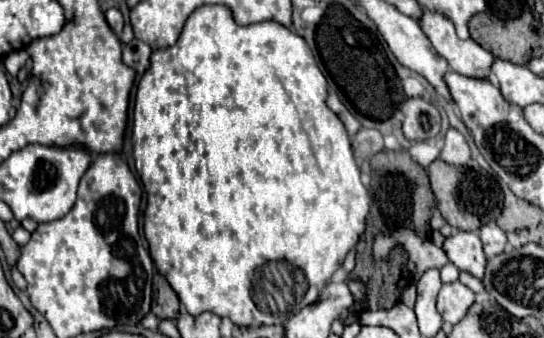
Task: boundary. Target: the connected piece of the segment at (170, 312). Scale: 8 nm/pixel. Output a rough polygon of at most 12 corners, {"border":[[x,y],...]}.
{"border":[[154,276],[152,312],[176,320],[180,300],[166,278]]}

